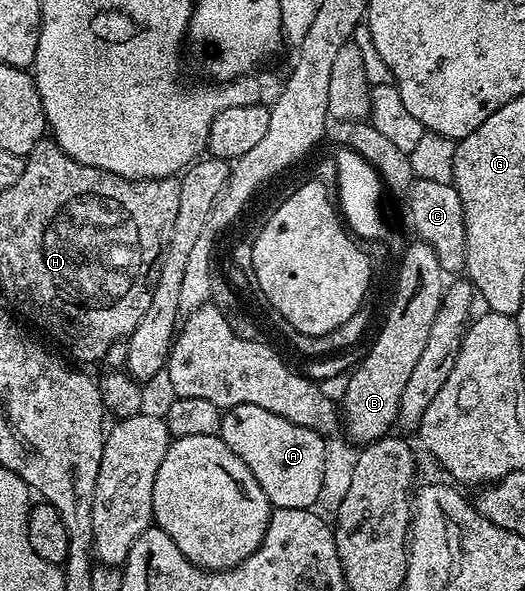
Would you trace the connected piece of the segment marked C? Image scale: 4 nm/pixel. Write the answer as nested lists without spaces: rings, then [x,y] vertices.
[[[415,179],[405,192],[405,199],[407,199],[407,221],[415,232],[414,236],[429,247],[433,247],[437,263],[441,263],[444,274],[458,274],[465,266],[467,244],[461,195],[457,195],[454,184],[433,182],[431,179]]]

